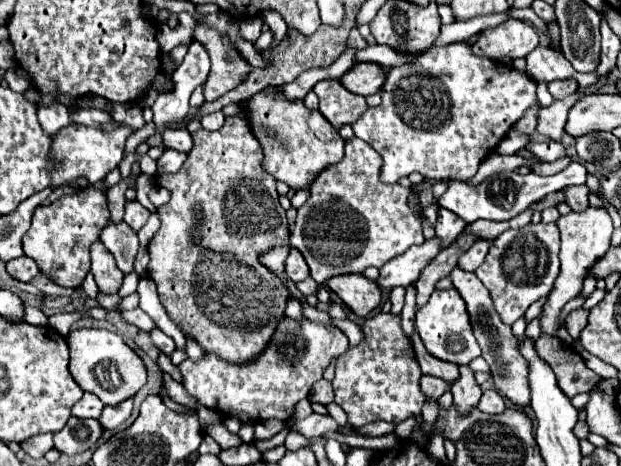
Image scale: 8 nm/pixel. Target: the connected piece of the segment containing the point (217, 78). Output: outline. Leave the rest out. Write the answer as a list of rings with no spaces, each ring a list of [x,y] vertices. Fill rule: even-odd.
[[[197,23],[195,39],[205,45],[211,57],[211,73],[203,85],[203,97],[205,101],[215,101],[237,87],[247,77],[251,67],[243,61],[229,39],[225,39],[217,31]]]

